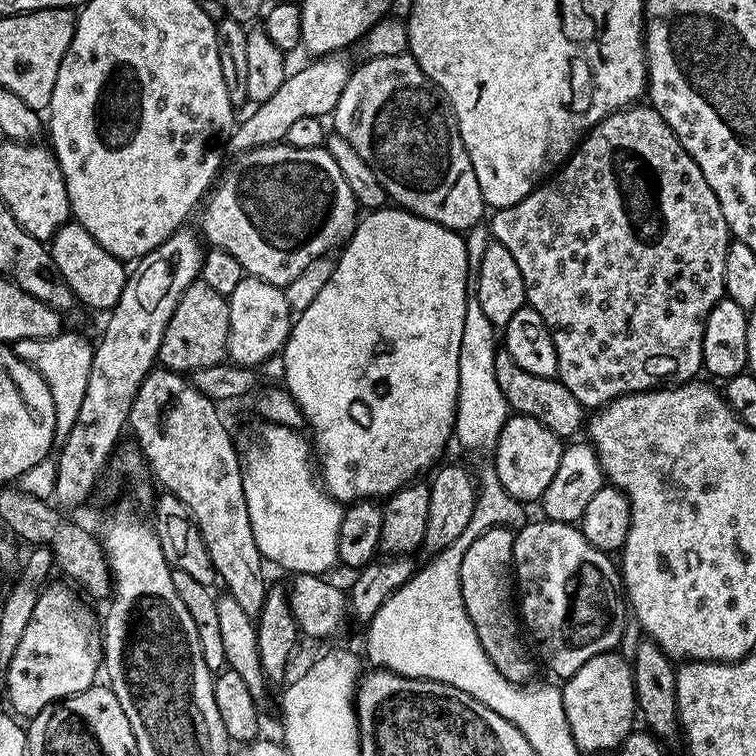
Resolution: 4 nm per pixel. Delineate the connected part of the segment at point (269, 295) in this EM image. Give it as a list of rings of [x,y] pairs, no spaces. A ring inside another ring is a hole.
[[[246,274],[227,298],[230,310],[227,359],[233,364],[257,366],[266,363],[271,356],[279,357],[294,323],[294,314],[290,310],[290,302],[286,302],[284,288]]]

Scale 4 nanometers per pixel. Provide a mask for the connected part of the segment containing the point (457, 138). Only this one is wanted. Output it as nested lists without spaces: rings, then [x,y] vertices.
[[[411,54],[373,56],[363,62],[365,64],[356,64],[351,69],[349,81],[330,116],[330,120],[336,123],[335,135],[346,138],[346,142],[358,150],[362,162],[366,162],[366,166],[374,170],[378,182],[382,182],[393,205],[455,232],[467,233],[467,228],[474,227],[483,218],[484,212],[486,216],[486,205],[448,99],[420,69]]]

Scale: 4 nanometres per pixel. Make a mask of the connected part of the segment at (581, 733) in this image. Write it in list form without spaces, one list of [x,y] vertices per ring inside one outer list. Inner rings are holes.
[[[613,650],[590,658],[586,666],[563,681],[566,722],[570,722],[570,734],[574,734],[574,742],[581,753],[611,753],[634,730],[632,719],[635,716],[637,719],[638,705],[632,666],[627,655],[619,656],[618,653]]]

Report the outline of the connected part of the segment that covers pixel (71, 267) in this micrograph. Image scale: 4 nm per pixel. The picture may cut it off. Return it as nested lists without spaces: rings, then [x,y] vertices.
[[[69,222],[63,224],[50,241],[52,261],[56,267],[55,273],[63,278],[66,286],[76,295],[81,305],[89,304],[92,308],[110,310],[122,298],[122,290],[128,281],[129,269],[125,261],[114,258],[110,250],[102,250],[82,225]]]

